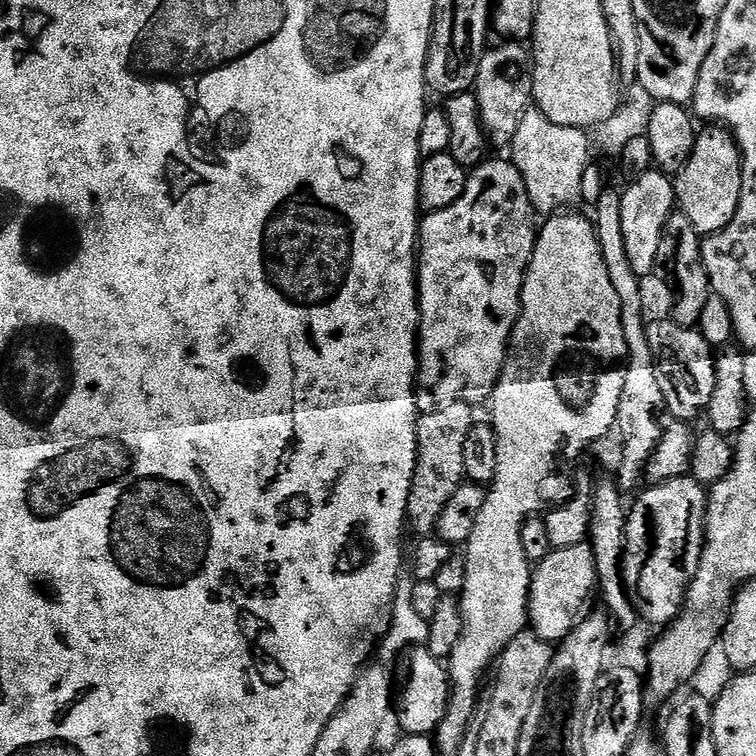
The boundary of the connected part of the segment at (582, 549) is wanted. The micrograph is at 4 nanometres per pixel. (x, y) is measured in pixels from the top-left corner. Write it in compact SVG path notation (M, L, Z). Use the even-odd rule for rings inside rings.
M591 543L553 548L545 560L535 565L528 591L528 618L531 631L549 642L565 640L585 615L592 592L597 591L596 562Z

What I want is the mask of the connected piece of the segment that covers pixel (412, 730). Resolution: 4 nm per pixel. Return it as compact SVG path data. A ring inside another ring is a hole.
M426 646L408 648L394 661L394 720L400 723L400 732L405 736L432 736L444 721L448 701L452 699L452 681L448 678L445 661L439 660Z

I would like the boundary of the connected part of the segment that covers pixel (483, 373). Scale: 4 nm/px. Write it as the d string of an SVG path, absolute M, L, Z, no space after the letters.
M489 159L480 165L479 168L471 169L468 181L466 182L466 190L462 194L462 198L458 198L458 202L454 202L454 206L446 206L446 210L438 210L437 212L429 212L420 221L420 231L418 233L418 295L420 297L420 326L418 329L418 364L421 369L424 368L440 368L436 372L436 381L432 384L432 396L436 399L435 403L439 406L450 406L454 402L462 402L463 404L471 404L479 406L480 403L491 401L492 392L496 389L496 384L500 380L500 372L504 369L504 361L508 358L508 350L512 338L512 332L516 328L516 320L520 317L520 299L522 298L522 290L524 289L524 276L528 272L528 263L534 254L534 246L536 245L536 234L538 231L538 220L534 215L534 209L530 202L530 194L526 190L526 182L522 182L522 174L512 163L511 159L504 160Z

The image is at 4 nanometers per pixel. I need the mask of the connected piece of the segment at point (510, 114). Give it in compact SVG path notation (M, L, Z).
M515 41L502 43L504 44L485 51L479 64L474 91L489 141L495 147L498 145L506 148L511 145L518 124L533 101L533 72L531 51L523 43Z

